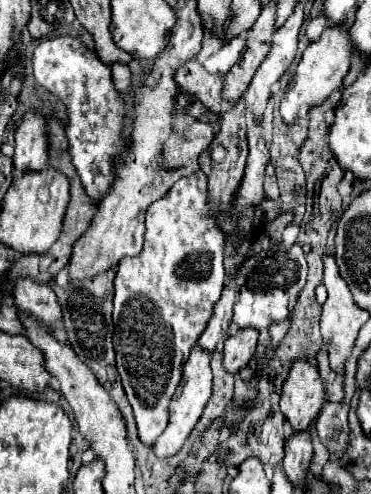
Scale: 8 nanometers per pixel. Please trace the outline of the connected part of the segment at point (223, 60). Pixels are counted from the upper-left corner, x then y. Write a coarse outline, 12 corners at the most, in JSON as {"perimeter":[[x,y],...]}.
{"perimeter":[[248,31],[228,41],[204,67],[210,73],[226,73],[238,59]]}

